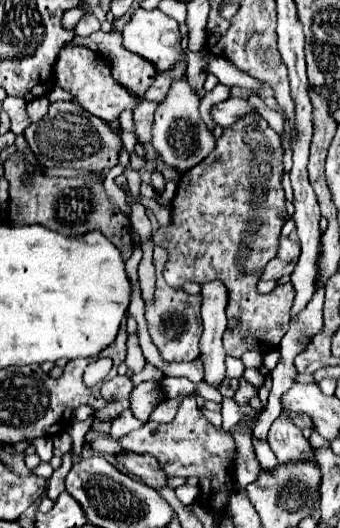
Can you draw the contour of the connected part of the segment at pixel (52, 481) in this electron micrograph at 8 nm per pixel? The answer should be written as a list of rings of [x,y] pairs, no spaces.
[[[64,455],[64,457],[62,457],[62,467],[56,469],[52,477],[48,479],[47,497],[56,499],[56,497],[64,491],[64,475],[68,475],[70,467],[72,467],[72,459],[70,459],[70,455]]]

